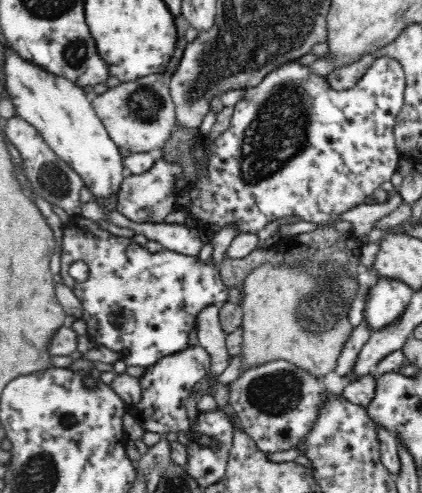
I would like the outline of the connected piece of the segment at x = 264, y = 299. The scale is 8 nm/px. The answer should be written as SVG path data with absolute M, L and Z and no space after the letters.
M332 260L322 261L314 265L318 268L318 276L308 275L304 269L272 265L266 263L255 268L243 282L243 298L240 300L243 311L241 322L242 343L240 355L241 370L251 369L261 364L274 364L279 360L288 361L300 369L308 371L315 377L324 376L335 370L340 350L352 330L348 321L348 306L352 296L358 290L359 283L348 279L343 274L343 267Z

